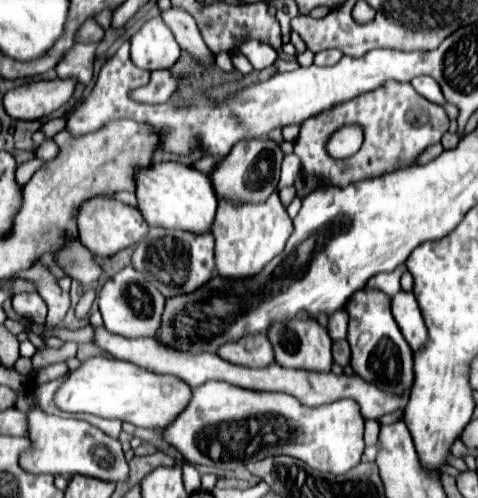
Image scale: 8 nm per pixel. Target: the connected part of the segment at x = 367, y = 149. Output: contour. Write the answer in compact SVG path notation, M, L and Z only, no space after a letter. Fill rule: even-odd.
M388 82L386 86L374 92L366 92L354 100L348 100L346 104L340 104L334 110L330 108L330 112L322 112L304 120L300 136L294 142L294 152L300 156L302 168L308 174L322 176L322 184L346 186L370 176L394 172L400 166L410 166L426 146L440 142L446 130L448 116L442 106L422 98L408 82ZM348 124L358 124L364 130L364 144L354 156L336 160L328 154L326 142L336 130Z

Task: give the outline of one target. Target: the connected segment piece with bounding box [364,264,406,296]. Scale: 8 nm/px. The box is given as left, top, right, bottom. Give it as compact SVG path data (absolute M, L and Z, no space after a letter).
M402 264L402 266L398 266L396 270L392 270L392 272L384 272L384 274L376 274L376 276L372 276L368 282L366 282L366 290L380 290L380 292L384 292L384 294L388 294L388 296L394 296L394 292L398 292L400 290L400 276L402 276L402 272L406 270L406 266Z

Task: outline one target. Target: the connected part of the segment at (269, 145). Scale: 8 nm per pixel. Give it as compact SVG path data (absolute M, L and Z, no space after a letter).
M268 136L236 142L230 154L226 156L226 160L222 158L216 170L210 174L216 196L218 198L234 196L234 200L250 200L250 202L266 200L266 196L270 196L270 192L274 192L278 186L282 160L284 160L284 152L280 144Z

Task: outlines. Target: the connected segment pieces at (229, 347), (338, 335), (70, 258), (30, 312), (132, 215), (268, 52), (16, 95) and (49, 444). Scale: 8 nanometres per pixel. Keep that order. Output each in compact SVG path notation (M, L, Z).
M250 336L250 340L238 340L236 344L226 344L222 352L218 352L220 358L226 362L246 366L246 368L266 368L274 364L274 348L268 340L268 336Z
M338 310L338 312L330 314L328 334L332 340L346 340L346 336L348 336L348 314L346 312Z
M74 240L74 244L70 244L68 250L58 252L56 258L58 264L66 268L68 276L78 280L82 286L94 284L102 274L102 268L94 262L94 256L78 240Z
M22 292L12 298L12 308L34 324L44 324L46 320L46 302L36 292Z
M98 196L94 200L86 200L86 204L82 204L82 208L80 208L78 236L80 236L80 242L90 252L94 252L94 256L100 256L100 258L114 256L120 250L140 242L146 234L148 234L148 224L142 218L140 210L132 208L128 204L122 204L118 200L106 200L104 196Z
M244 38L236 44L236 48L250 60L250 64L256 68L256 70L262 70L266 66L272 66L278 58L276 50L266 44L266 42L260 42L260 40L250 40L250 38Z
M38 80L16 86L4 94L4 110L12 120L38 120L68 102L76 80Z
M40 408L28 412L28 434L32 440L30 452L20 456L20 464L34 474L84 474L92 478L100 478L106 482L126 482L128 480L128 462L124 458L122 446L118 440L106 436L102 430L94 428L88 422L74 418L48 416Z

